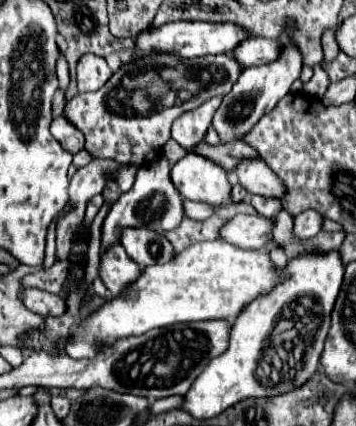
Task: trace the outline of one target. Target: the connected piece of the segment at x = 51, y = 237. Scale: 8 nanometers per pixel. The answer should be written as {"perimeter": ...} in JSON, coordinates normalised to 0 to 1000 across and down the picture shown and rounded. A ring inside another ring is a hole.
{"perimeter":[[[199,472],[183,481],[183,491],[160,505],[160,509],[146,519],[138,531],[138,542],[132,542],[132,580],[126,580],[126,613],[121,613],[121,631],[143,627],[154,617],[154,594],[157,594],[157,526],[171,509],[183,509],[183,500],[199,495]]]}

